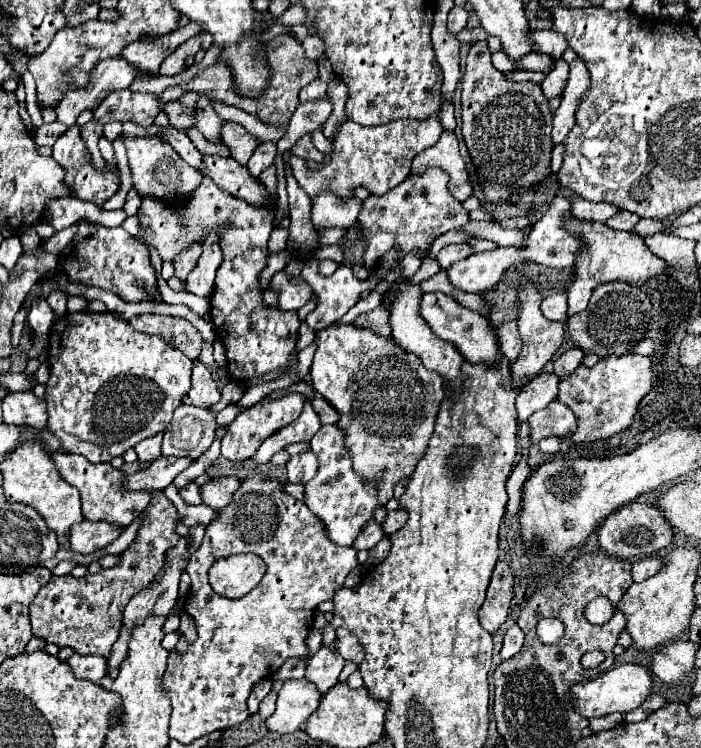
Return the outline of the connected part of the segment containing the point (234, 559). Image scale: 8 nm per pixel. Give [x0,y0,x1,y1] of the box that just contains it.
[210,553,266,599]

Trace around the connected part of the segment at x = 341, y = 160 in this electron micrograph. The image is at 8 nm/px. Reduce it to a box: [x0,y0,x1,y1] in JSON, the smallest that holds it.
[290,111,444,203]

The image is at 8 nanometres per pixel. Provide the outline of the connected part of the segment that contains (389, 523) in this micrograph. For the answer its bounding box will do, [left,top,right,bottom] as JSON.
[382,509,406,537]

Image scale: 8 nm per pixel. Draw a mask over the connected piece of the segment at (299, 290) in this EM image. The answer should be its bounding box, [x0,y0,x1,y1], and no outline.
[270,271,312,311]

